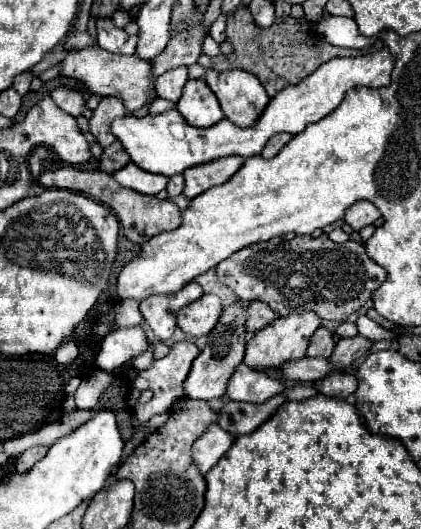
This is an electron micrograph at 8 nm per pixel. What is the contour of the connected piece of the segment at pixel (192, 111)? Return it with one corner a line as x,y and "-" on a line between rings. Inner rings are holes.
204,79
188,81
184,85
184,93
178,101
178,111
188,125
202,129
212,127
224,119
220,103

